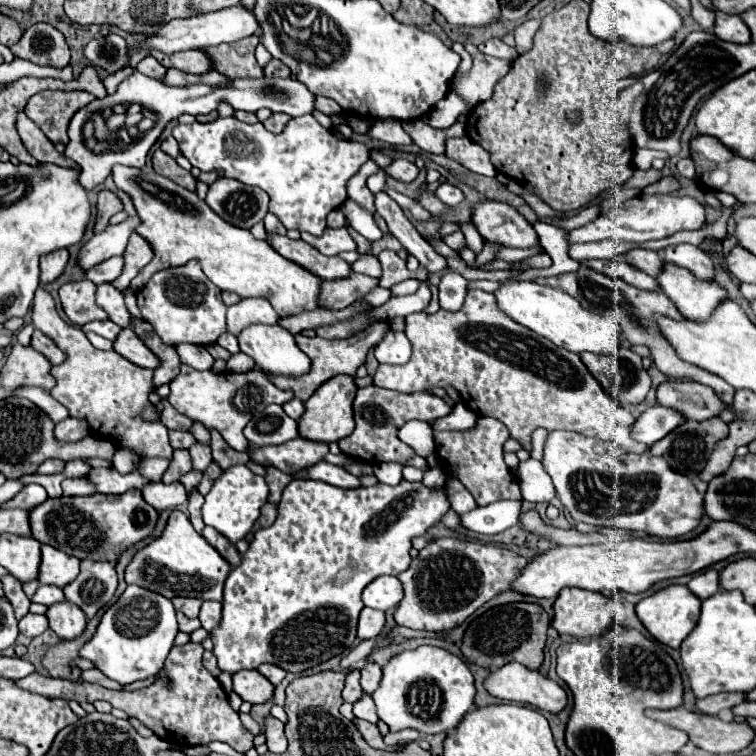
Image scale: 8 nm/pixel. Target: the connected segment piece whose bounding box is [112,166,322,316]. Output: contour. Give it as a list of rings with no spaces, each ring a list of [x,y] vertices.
[[[114,166],[112,176],[116,186],[132,196],[138,216],[142,218],[142,226],[138,226],[136,232],[142,234],[154,248],[152,262],[146,264],[130,282],[132,292],[138,292],[152,278],[152,274],[170,266],[182,266],[196,258],[200,260],[204,274],[220,290],[236,292],[242,298],[266,298],[278,316],[292,316],[322,308],[318,302],[322,278],[296,262],[282,258],[266,240],[256,240],[250,230],[222,220],[204,200],[196,196],[196,192],[178,186],[154,170]]]

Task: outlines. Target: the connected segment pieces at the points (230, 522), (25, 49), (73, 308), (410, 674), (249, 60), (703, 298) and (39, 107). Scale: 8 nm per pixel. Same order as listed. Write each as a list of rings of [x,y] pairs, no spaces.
[[[232,466],[224,470],[212,484],[210,492],[204,496],[204,506],[202,506],[202,516],[204,524],[214,526],[220,534],[224,534],[230,542],[238,542],[244,538],[256,518],[260,516],[260,508],[268,498],[268,484],[264,482],[262,476],[250,472],[246,466]]]
[[[38,22],[38,24],[32,24],[30,28],[26,28],[24,34],[22,34],[22,38],[10,50],[12,50],[12,54],[16,58],[30,60],[30,62],[40,64],[40,66],[50,64],[50,66],[56,66],[56,68],[64,68],[70,62],[70,48],[66,44],[64,34],[60,30],[56,30],[54,26],[46,24],[46,22]]]
[[[82,278],[76,282],[68,282],[60,288],[60,302],[72,324],[86,324],[92,320],[106,320],[106,312],[94,302],[96,286]]]
[[[418,646],[414,650],[404,650],[388,660],[388,664],[382,668],[382,682],[378,690],[372,692],[372,698],[376,702],[380,720],[384,720],[390,726],[390,730],[416,728],[426,734],[438,734],[452,730],[462,720],[462,716],[474,706],[474,694],[476,688],[472,672],[458,656],[438,646]]]
[[[258,36],[238,40],[232,44],[222,44],[216,48],[206,48],[214,58],[214,70],[230,78],[260,78],[264,76],[262,68],[254,58]]]
[[[664,264],[658,282],[662,292],[676,304],[682,316],[694,322],[708,320],[728,298],[728,292],[718,282],[700,280],[690,270],[674,264]]]
[[[42,90],[28,100],[24,112],[54,144],[66,144],[70,114],[92,100],[94,96],[82,90]]]

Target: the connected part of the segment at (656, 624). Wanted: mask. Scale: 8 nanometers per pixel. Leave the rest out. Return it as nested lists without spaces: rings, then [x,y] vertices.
[[[670,584],[662,590],[642,598],[636,604],[636,614],[656,640],[660,640],[660,642],[664,642],[666,646],[672,646],[672,648],[680,648],[682,640],[696,626],[696,620],[698,620],[698,614],[700,614],[700,598],[696,594],[692,594],[682,584]]]

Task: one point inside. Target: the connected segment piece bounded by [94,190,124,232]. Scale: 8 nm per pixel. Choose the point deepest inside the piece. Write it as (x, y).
(108, 203)

